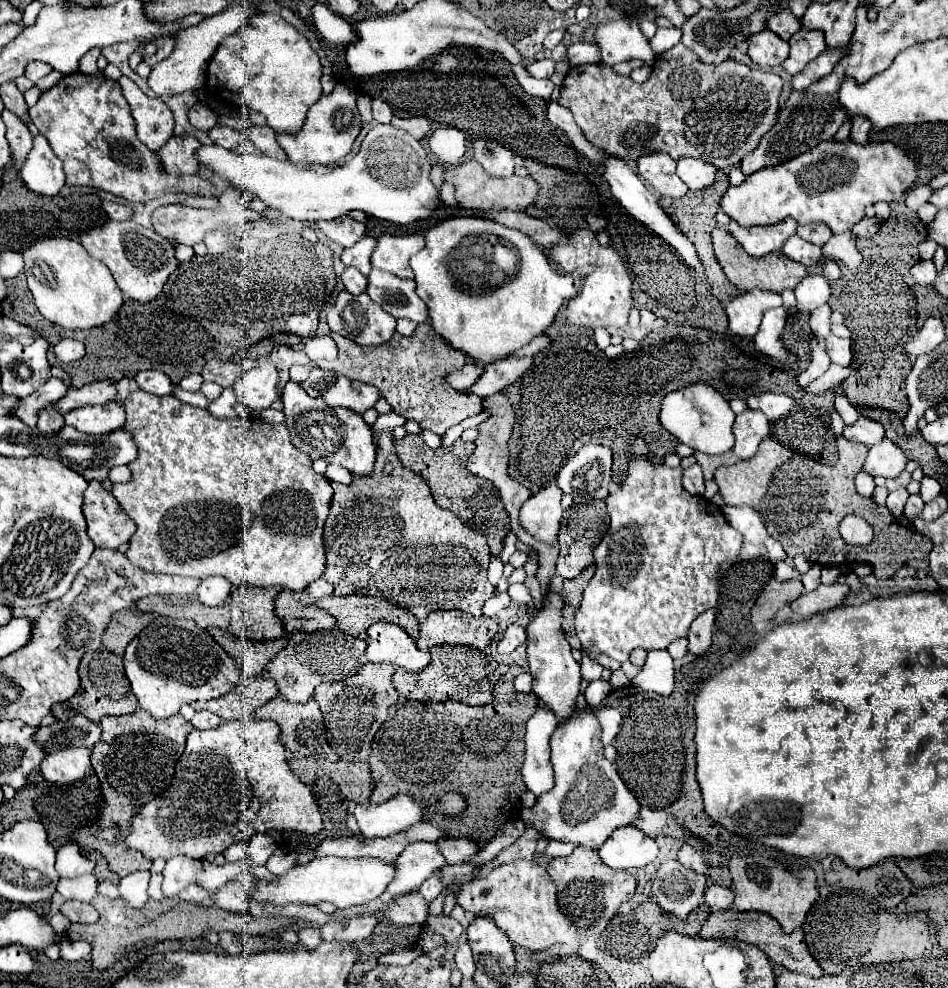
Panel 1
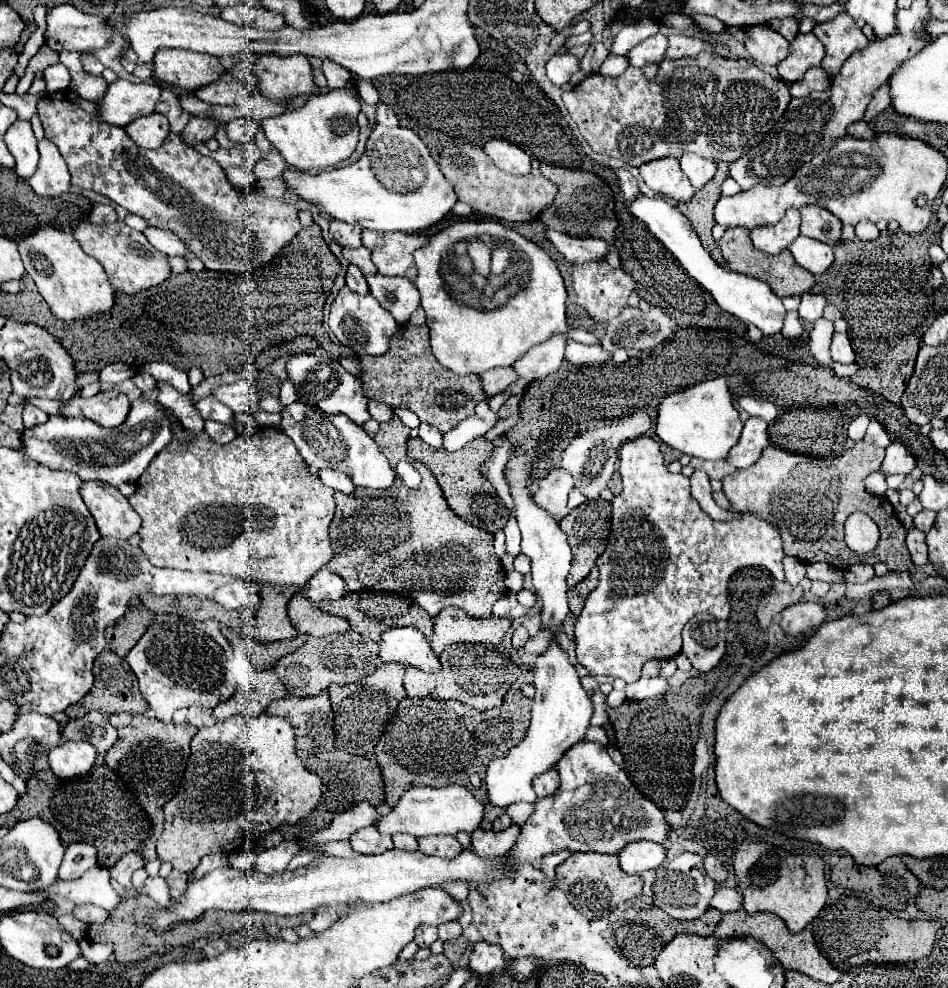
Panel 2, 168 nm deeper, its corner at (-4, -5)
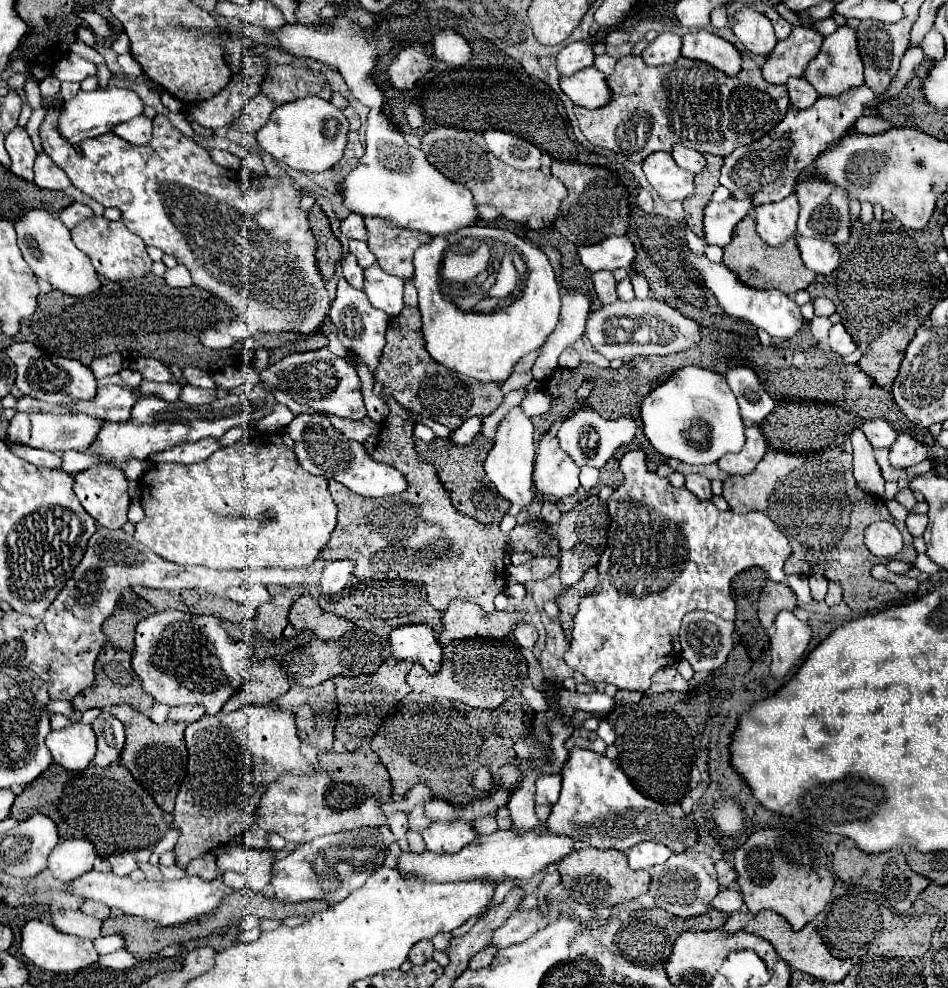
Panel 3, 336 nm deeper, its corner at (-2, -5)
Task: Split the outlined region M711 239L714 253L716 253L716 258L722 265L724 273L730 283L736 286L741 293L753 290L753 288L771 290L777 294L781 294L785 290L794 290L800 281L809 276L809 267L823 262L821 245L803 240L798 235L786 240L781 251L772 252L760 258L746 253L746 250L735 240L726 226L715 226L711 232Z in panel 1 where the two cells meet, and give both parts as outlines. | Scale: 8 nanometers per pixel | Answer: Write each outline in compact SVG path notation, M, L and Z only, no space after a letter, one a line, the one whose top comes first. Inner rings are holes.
M721 225L715 226L711 232L711 239L713 242L714 253L718 262L722 265L724 273L730 280L733 286L736 286L738 290L748 292L756 289L771 290L777 294L785 292L785 290L794 290L798 283L802 281L806 276L809 276L808 267L799 264L795 260L788 258L781 251L772 252L764 257L755 258L746 253L746 250L742 248L734 236L730 234L727 227Z
M798 235L792 236L789 240L786 240L786 243L782 246L781 252L788 256L788 258L808 268L822 264L823 262L821 245L803 240L803 238L800 238Z

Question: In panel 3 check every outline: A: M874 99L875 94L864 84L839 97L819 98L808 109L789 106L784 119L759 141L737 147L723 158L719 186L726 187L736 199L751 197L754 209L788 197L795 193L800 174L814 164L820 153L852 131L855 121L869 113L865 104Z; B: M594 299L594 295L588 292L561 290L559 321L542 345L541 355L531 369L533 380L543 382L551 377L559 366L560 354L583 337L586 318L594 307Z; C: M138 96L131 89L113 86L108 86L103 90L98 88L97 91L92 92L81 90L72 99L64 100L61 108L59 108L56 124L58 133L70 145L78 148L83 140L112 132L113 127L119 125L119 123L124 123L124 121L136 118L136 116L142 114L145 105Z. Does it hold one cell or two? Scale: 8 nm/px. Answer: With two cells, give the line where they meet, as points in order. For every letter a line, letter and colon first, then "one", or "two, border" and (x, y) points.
A: one
B: one
C: one

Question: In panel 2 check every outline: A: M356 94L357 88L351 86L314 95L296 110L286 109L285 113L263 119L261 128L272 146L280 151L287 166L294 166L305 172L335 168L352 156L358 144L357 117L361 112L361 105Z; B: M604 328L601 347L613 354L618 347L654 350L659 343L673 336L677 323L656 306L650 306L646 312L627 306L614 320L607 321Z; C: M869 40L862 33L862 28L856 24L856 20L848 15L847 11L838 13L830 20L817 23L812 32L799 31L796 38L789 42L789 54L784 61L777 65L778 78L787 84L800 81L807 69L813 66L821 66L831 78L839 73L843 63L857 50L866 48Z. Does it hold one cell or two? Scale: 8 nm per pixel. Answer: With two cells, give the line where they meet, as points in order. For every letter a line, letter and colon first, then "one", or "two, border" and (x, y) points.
A: one
B: one
C: two, border (812, 32), (825, 47), (825, 54), (822, 57), (821, 65)

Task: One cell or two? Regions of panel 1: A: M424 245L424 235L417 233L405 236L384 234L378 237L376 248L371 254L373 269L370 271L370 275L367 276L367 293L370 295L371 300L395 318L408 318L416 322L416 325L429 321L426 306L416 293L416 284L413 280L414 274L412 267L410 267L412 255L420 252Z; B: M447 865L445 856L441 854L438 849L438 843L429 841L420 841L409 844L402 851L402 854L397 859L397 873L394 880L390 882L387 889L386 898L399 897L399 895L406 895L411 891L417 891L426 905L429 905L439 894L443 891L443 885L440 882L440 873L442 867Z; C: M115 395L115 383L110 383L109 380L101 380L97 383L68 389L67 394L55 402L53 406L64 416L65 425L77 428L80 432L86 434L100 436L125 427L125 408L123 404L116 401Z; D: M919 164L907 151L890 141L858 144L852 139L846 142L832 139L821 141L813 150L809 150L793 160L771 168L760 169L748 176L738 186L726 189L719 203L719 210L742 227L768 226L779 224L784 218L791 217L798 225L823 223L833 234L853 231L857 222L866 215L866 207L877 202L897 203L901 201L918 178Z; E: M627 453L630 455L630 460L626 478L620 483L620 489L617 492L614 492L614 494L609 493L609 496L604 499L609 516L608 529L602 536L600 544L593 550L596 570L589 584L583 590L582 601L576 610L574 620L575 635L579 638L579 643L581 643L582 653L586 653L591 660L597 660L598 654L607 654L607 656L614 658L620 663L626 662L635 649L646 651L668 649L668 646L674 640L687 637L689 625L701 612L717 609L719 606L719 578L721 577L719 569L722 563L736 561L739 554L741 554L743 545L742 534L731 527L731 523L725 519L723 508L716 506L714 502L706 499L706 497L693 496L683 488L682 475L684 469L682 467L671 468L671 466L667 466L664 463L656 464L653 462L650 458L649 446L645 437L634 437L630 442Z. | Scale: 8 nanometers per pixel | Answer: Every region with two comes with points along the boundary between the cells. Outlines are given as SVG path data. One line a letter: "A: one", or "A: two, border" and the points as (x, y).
A: two, border (373, 268), (376, 267), (400, 277), (412, 279)
B: two, border (440, 870), (436, 870), (427, 878), (417, 891)
C: two, border (115, 400), (105, 403), (79, 405), (62, 414)
D: one
E: one

